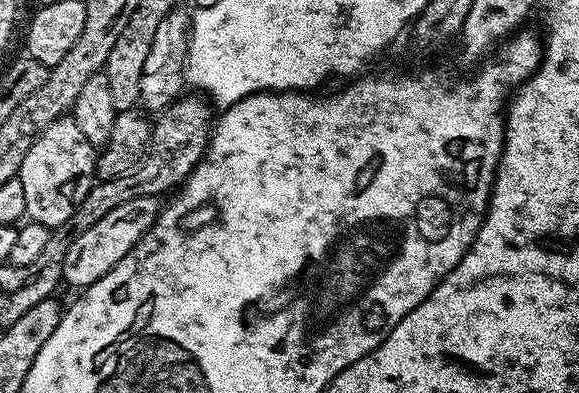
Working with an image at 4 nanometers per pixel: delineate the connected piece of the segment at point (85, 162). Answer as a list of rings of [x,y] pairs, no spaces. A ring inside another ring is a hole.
[[[73,115],[61,116],[36,142],[32,142],[32,150],[24,154],[24,162],[16,177],[16,184],[22,187],[22,204],[31,221],[42,224],[51,230],[58,228],[72,214],[76,214],[76,206],[84,202],[84,194],[96,182],[96,145],[88,142],[84,130],[80,130]]]

